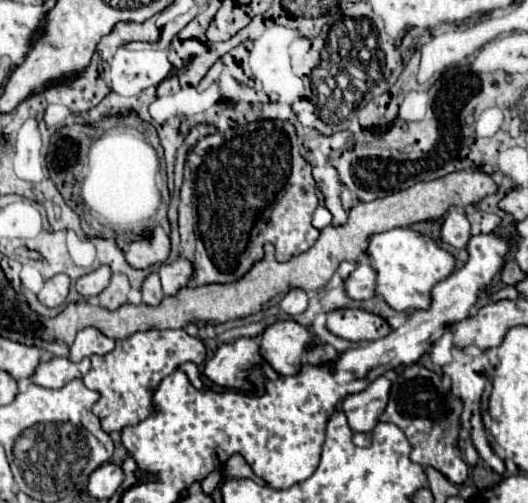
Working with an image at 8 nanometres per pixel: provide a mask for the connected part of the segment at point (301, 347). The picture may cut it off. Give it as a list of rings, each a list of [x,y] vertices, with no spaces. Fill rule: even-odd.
[[[277,320],[261,336],[261,354],[281,374],[295,376],[301,370],[301,356],[315,344],[315,336],[295,320]]]

